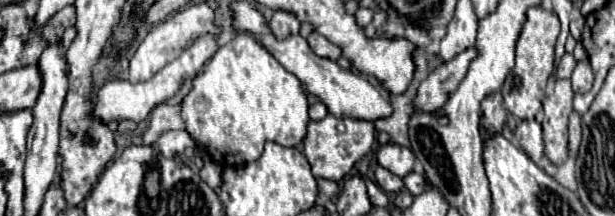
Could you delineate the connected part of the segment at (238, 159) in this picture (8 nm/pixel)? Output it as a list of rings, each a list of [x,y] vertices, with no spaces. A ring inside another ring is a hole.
[[[239,34],[229,44],[221,46],[195,76],[193,88],[181,102],[181,118],[191,138],[209,152],[219,166],[237,166],[243,162],[257,160],[267,140],[281,146],[297,146],[307,134],[307,96],[297,76],[287,72],[263,46],[249,34]]]

